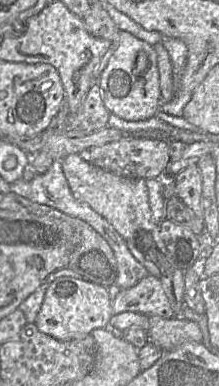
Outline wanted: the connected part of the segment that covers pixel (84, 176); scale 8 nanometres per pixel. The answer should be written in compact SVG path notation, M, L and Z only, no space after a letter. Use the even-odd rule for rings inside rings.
M79 154L65 157L62 160L62 167L73 195L87 203L117 230L134 257L149 274L161 281L175 310L174 317L180 316L180 306L184 301L185 271L174 264L161 238L160 224L154 220L150 207L146 179L118 176L85 161Z

